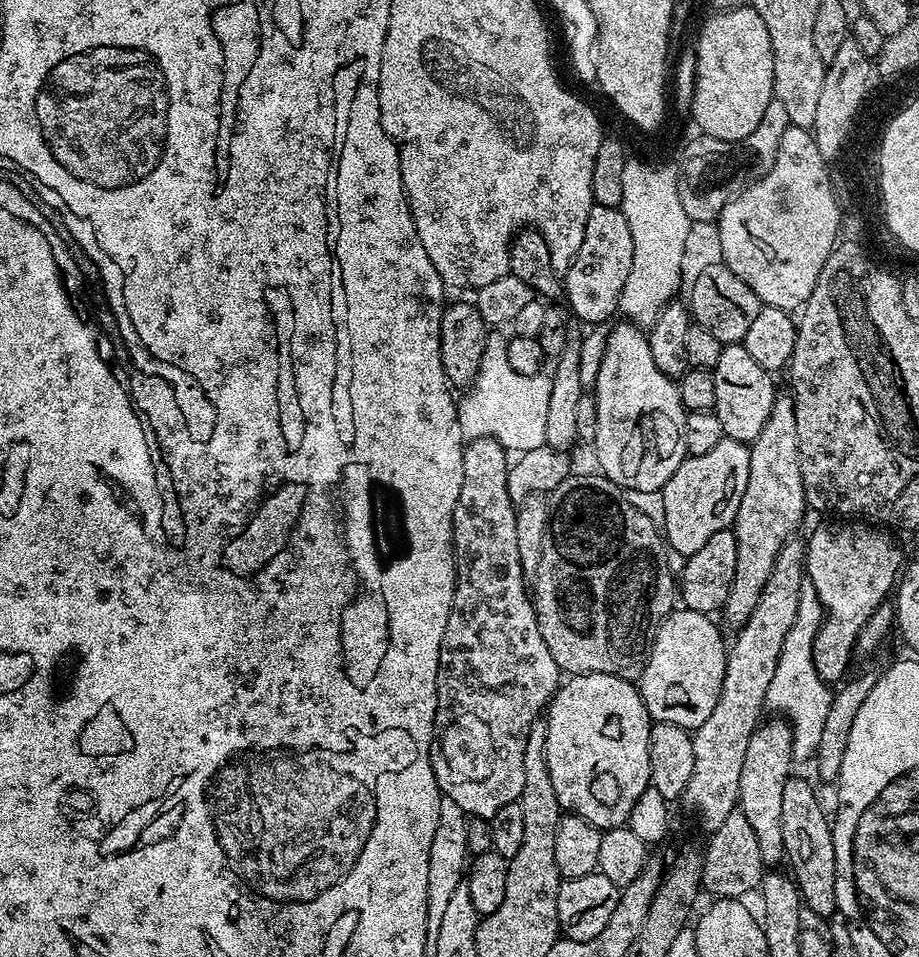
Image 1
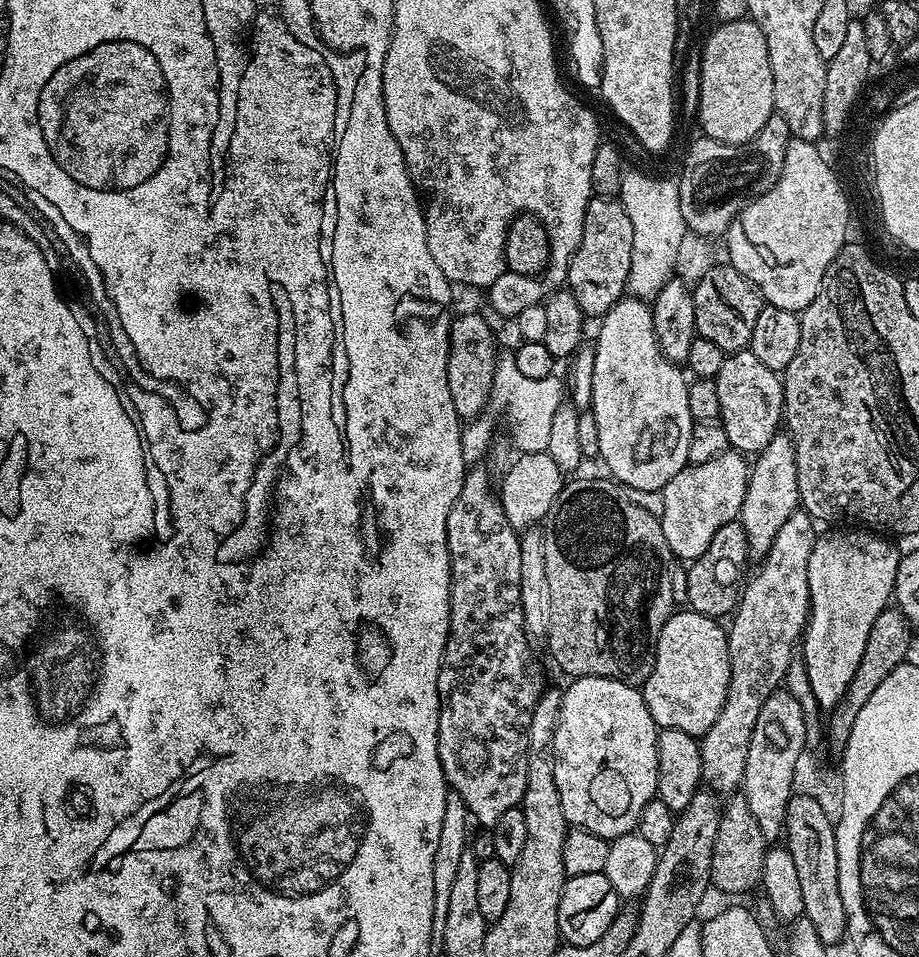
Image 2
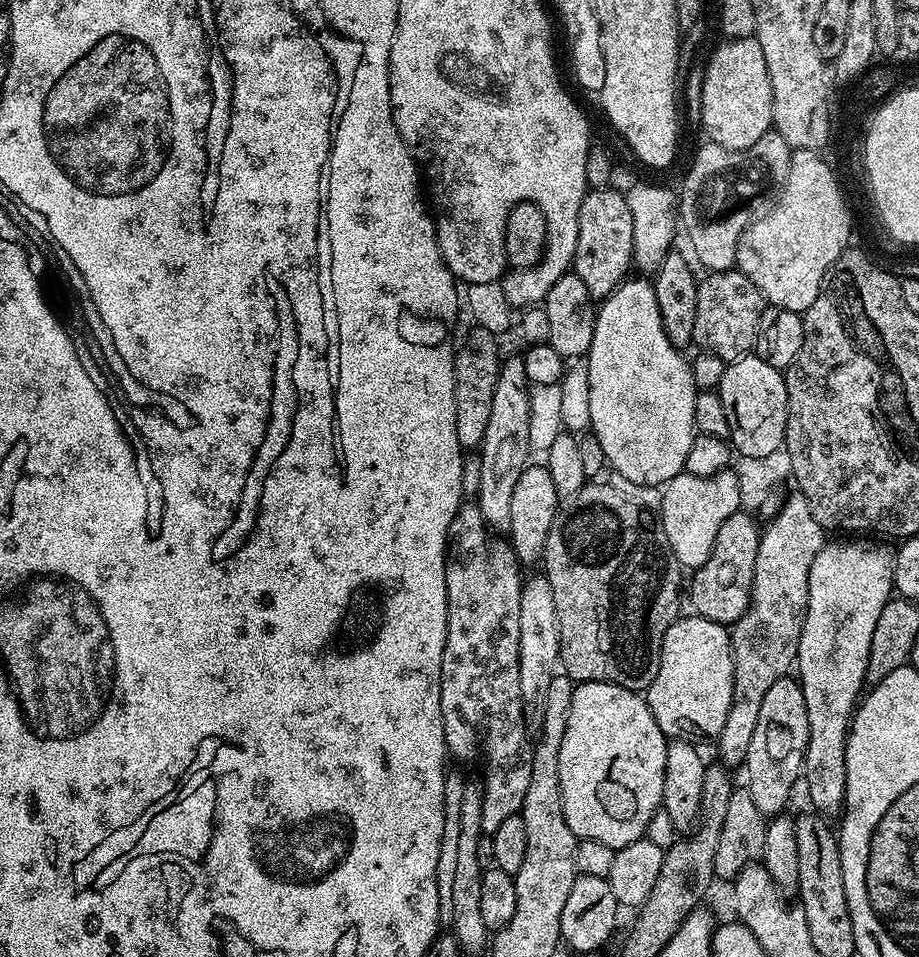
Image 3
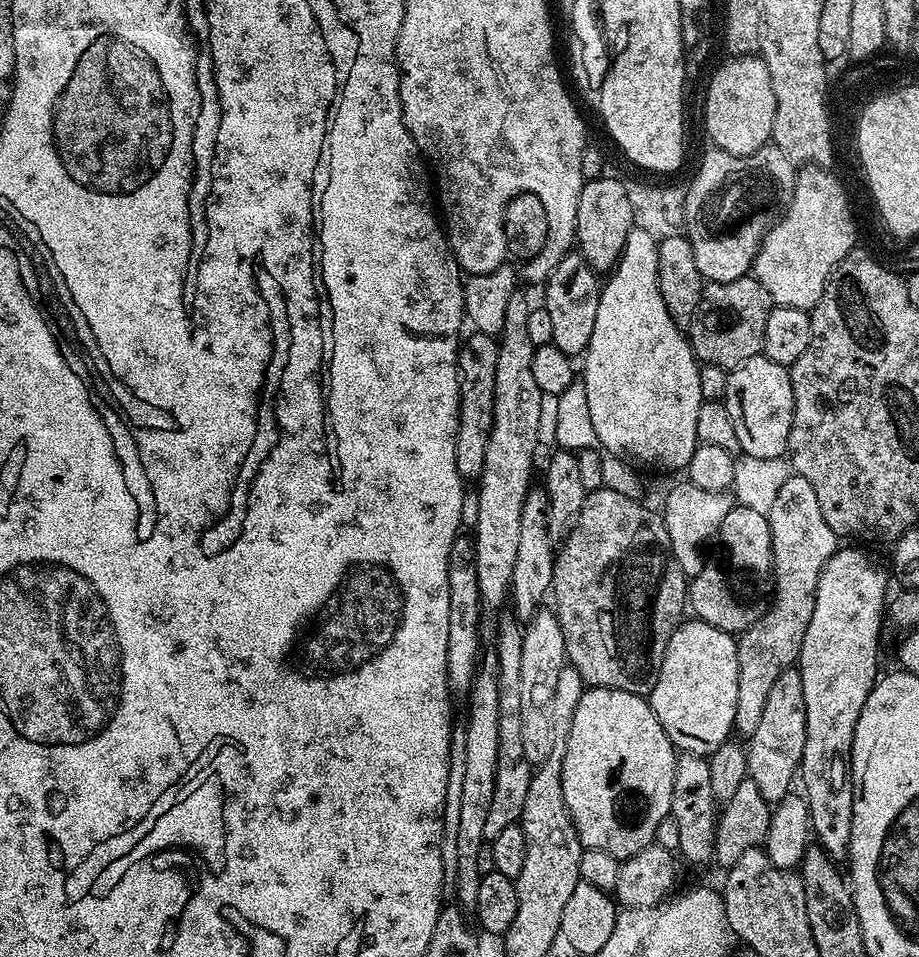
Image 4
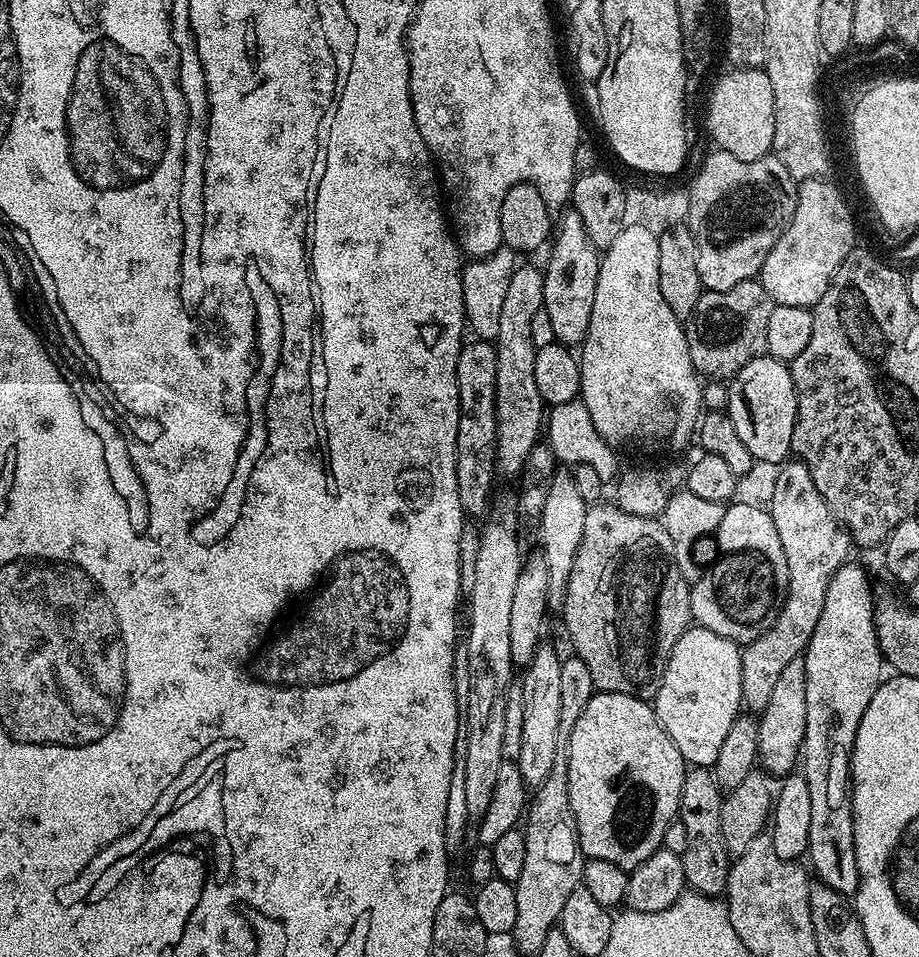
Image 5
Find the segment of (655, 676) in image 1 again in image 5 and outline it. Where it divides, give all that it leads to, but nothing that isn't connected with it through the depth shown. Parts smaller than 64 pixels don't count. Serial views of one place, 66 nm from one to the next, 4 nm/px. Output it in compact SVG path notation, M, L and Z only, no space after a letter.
M690 626L674 642L674 650L668 659L662 682L658 686L658 694L654 701L654 711L658 722L666 730L666 734L678 746L682 758L697 768L708 768L715 765L718 750L730 731L730 726L742 712L742 658L741 645L730 638L722 638L722 634L714 634L714 630L706 630L699 626Z

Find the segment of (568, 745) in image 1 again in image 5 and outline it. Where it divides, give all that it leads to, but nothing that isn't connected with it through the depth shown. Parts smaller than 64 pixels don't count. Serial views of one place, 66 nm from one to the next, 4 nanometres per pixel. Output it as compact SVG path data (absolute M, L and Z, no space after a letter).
M597 691L586 702L586 710L582 710L578 722L574 722L568 751L570 810L580 851L589 860L610 862L627 873L642 866L663 845L666 826L679 817L685 771L686 761L658 722L649 701Z

